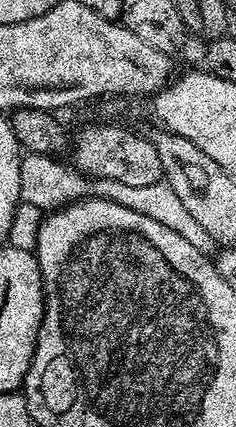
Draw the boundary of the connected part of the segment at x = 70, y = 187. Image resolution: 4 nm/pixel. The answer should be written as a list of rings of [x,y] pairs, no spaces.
[[[39,153],[24,154],[20,163],[20,195],[22,202],[31,203],[42,211],[64,208],[79,200],[86,200],[91,196],[104,197],[106,201],[119,203],[129,210],[138,211],[149,219],[163,224],[177,235],[183,237],[201,253],[210,254],[216,250],[216,243],[201,224],[191,216],[190,212],[180,201],[175,191],[165,182],[147,184],[144,187],[132,187],[127,183],[120,183],[115,179],[99,179],[98,177],[86,177],[84,173],[78,173],[76,168],[61,163],[62,160],[50,155]]]

